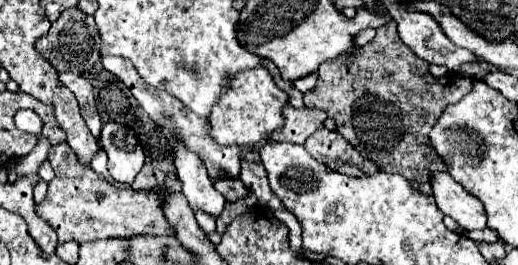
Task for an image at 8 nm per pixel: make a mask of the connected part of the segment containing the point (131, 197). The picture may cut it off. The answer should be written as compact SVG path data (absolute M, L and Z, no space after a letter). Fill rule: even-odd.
M67 142L55 144L49 150L49 162L55 170L55 178L49 182L49 190L45 200L37 206L37 214L51 224L57 232L59 242L77 240L79 244L87 240L101 240L101 238L131 238L139 234L173 234L173 226L163 214L163 186L151 188L151 192L141 190L135 192L133 188L115 188L103 176L99 176L91 166L81 164L77 154L71 150Z

